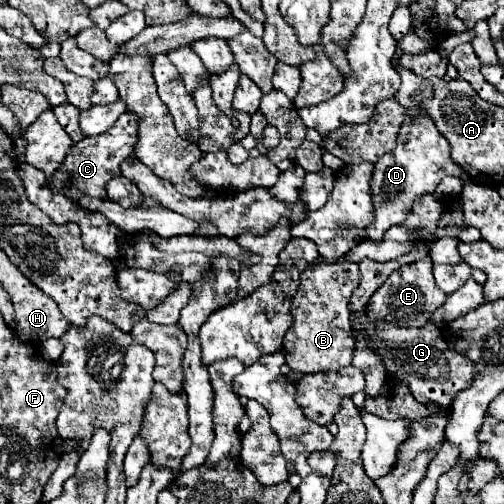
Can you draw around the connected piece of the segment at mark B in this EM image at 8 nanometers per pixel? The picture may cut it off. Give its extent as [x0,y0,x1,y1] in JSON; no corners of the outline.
[283,263,361,373]

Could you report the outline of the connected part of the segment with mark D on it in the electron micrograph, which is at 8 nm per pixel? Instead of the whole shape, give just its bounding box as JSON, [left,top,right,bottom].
[367,113,463,243]

